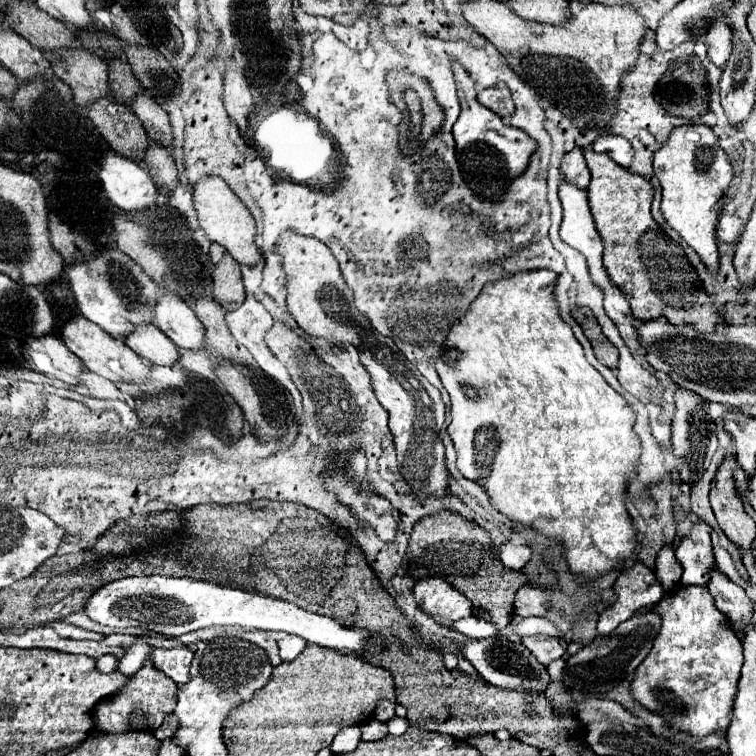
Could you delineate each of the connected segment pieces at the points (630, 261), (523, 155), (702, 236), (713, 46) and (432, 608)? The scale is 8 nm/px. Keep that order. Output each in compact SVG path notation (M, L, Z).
M584 149L586 163L592 173L588 201L602 239L606 241L604 265L610 279L624 291L636 319L656 319L664 315L674 325L696 325L710 331L724 323L714 299L702 291L698 275L690 265L684 249L660 231L652 217L654 189L652 185L626 167L614 163L608 155Z
M456 65L454 75L458 83L458 97L460 97L462 111L460 111L458 121L452 127L452 133L456 139L456 159L460 159L462 175L468 187L480 199L502 199L506 195L508 181L528 171L530 159L536 153L538 145L522 129L506 125L500 119L500 117L508 117L514 113L514 103L510 99L510 89L506 87L506 83L496 83L480 91L476 99L476 85L470 79L470 75L460 65Z
M706 125L676 127L668 141L654 153L654 173L662 183L662 215L666 223L700 255L710 273L718 275L718 221L722 215L720 199L728 193L734 169L718 145L718 137Z
M722 21L722 25L710 25L710 29L706 31L706 49L708 49L708 57L710 61L724 69L728 59L730 59L730 53L734 49L732 45L732 29Z
M426 579L412 589L416 607L432 617L442 617L442 627L452 629L452 623L472 615L470 601L452 585L438 579Z

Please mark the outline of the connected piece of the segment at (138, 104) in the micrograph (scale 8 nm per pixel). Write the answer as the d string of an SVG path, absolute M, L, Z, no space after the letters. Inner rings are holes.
M142 93L134 99L132 103L132 111L138 115L138 119L142 121L146 135L152 141L158 141L164 149L170 149L174 145L174 137L172 137L172 127L168 121L166 111L150 97L150 93Z

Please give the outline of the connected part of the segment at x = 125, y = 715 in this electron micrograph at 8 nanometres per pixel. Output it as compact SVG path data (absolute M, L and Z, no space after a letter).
M144 667L142 671L138 671L136 675L130 677L130 683L128 683L126 687L122 687L118 693L114 693L112 697L106 697L106 699L102 699L102 701L98 703L98 707L96 707L96 729L94 729L92 737L98 735L98 733L126 733L126 731L130 731L130 713L132 713L132 711L138 711L138 709L142 709L144 715L146 715L146 721L148 721L148 727L146 727L146 729L148 729L148 731L154 731L156 727L162 725L164 717L166 717L170 711L174 711L176 693L178 693L178 683L176 683L176 681L172 681L168 675L164 675L162 671L158 671L158 669L154 669L154 667Z

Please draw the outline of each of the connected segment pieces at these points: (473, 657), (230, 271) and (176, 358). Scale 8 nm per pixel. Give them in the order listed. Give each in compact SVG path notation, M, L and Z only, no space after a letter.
M488 637L488 639L468 639L462 643L462 651L468 661L480 671L486 683L492 683L502 689L518 689L518 687L532 687L546 691L550 683L550 675L538 663L538 659L520 643L508 641L504 637Z
M212 243L212 247L210 247L210 259L216 265L216 269L214 269L214 295L216 295L216 299L226 309L238 309L246 301L246 287L244 287L240 263L230 253L226 253L226 249L222 245L218 245L218 243Z
M140 325L138 331L126 339L126 345L130 345L130 349L134 349L140 357L148 359L154 365L174 367L180 365L182 359L178 345L168 339L160 329L150 325Z

